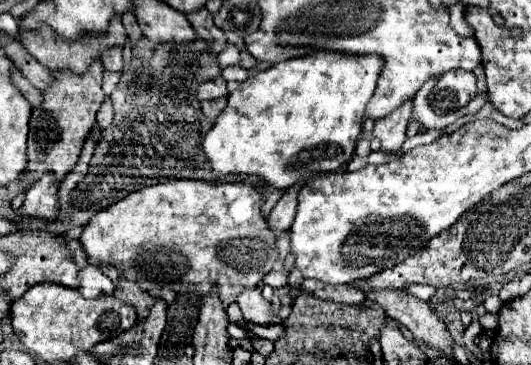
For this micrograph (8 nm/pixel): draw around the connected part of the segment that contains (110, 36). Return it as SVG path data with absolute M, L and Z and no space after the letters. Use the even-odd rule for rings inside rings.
M118 16L110 22L110 32L106 32L106 34L102 34L102 36L88 36L88 38L82 36L82 38L78 38L76 42L64 42L64 40L62 40L58 34L54 34L48 26L44 26L44 28L38 30L38 32L26 32L24 38L22 38L22 46L24 46L42 66L46 66L46 68L52 70L52 72L70 70L70 72L74 72L74 74L84 74L84 72L88 72L90 64L92 64L94 60L100 60L100 58L102 58L102 52L106 52L106 50L112 48L112 46L124 46L124 42L126 42L126 30L124 30L124 26L122 26L122 22L120 22Z

